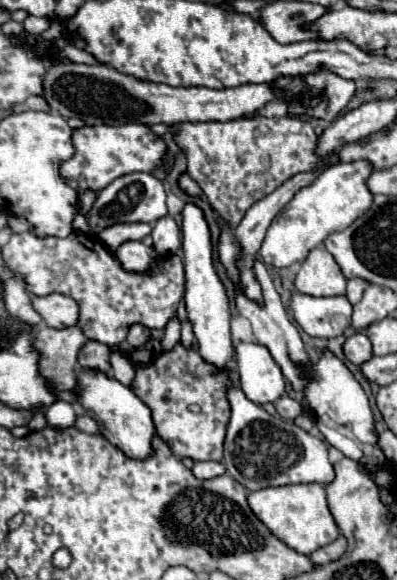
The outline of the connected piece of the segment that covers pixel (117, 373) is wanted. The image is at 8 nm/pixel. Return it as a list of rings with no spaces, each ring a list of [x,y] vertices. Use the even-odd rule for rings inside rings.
[[[113,348],[113,350],[111,350],[111,354],[109,354],[109,364],[111,364],[113,376],[115,376],[121,384],[131,386],[133,376],[135,376],[133,364],[131,364],[131,360],[129,360],[119,348]]]

